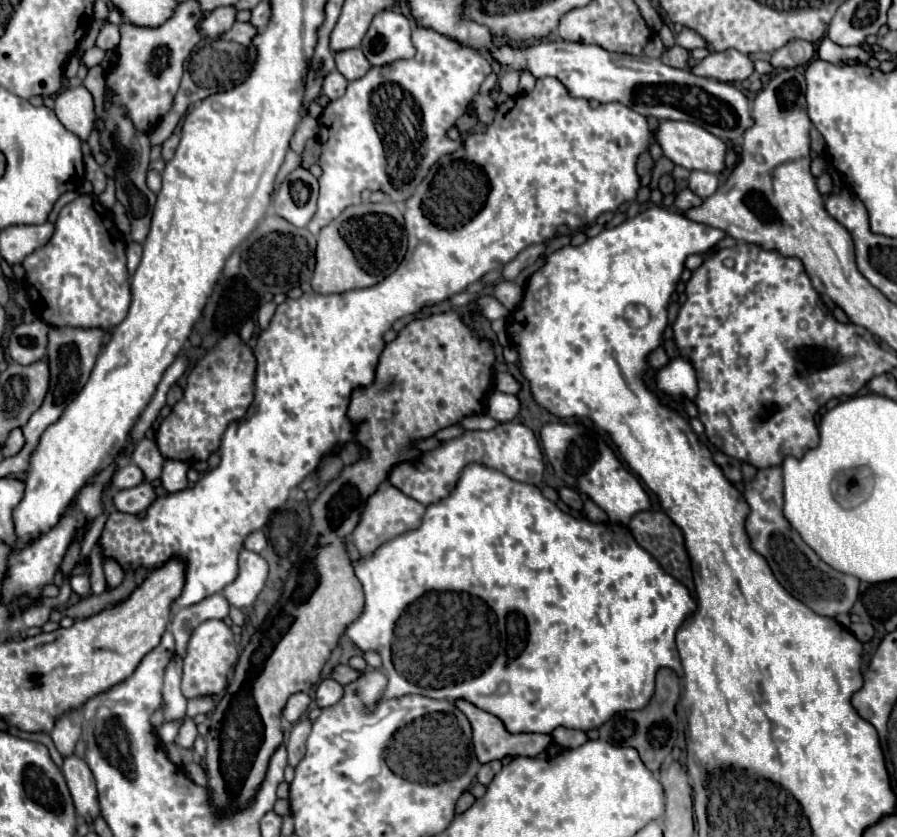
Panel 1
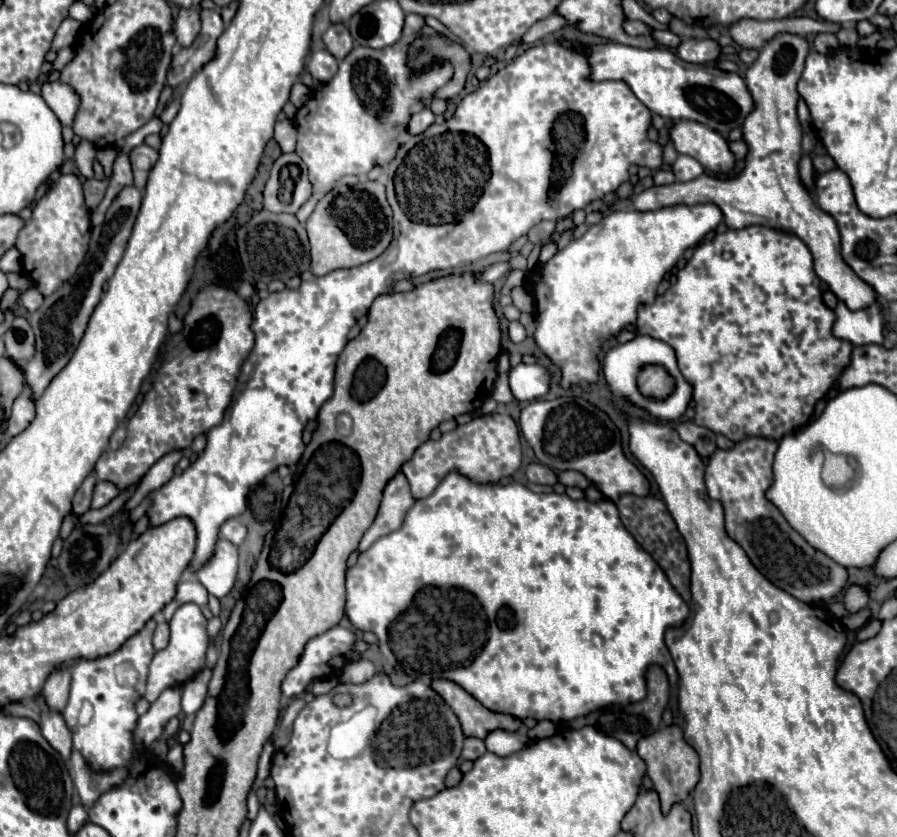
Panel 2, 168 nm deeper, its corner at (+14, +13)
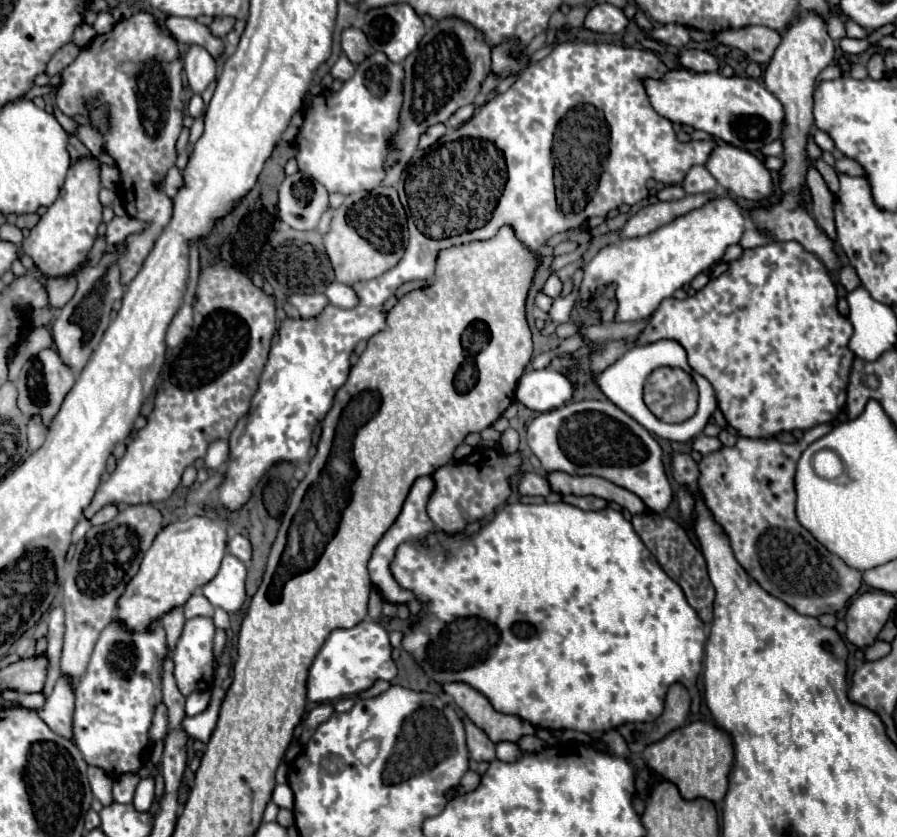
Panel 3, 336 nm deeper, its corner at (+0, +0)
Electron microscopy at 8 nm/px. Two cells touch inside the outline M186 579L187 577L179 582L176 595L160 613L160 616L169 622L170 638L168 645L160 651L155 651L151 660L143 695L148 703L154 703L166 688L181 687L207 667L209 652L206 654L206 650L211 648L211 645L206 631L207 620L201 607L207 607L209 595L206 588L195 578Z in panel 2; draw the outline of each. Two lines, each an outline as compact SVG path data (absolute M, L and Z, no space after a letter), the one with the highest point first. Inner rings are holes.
M187 577L179 582L176 595L160 613L160 616L164 617L166 622L172 619L172 615L182 604L193 603L197 604L197 606L207 607L209 595L206 588L200 582L197 582L195 578L189 577L190 580L186 579Z
M182 604L182 606L177 608L176 612L174 612L172 619L169 621L170 638L168 645L160 651L155 651L153 660L151 660L150 663L147 684L143 695L144 699L148 700L148 703L154 703L166 688L181 687L181 685L184 685L184 683L191 680L191 678L194 678L196 674L199 674L204 667L207 667L209 652L206 654L206 650L211 648L211 645L209 643L206 625L207 620L202 613L201 606L197 606L197 604Z

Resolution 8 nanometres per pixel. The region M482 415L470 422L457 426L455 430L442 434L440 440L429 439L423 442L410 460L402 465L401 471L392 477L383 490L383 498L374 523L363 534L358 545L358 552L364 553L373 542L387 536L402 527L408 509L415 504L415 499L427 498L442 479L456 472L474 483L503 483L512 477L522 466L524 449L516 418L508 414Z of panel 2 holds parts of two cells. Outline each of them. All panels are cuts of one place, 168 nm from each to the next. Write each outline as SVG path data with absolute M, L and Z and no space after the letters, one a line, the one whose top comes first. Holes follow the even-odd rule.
M508 414L482 415L470 422L457 426L455 430L442 434L440 440L429 439L423 442L410 460L402 465L401 471L408 479L412 497L427 498L442 479L456 472L472 480L474 483L496 484L503 483L512 477L522 466L524 449L521 445L521 435L516 418Z
M402 471L392 477L383 490L383 498L374 523L363 534L358 552L364 553L373 542L402 527L408 509L415 504L408 479Z

